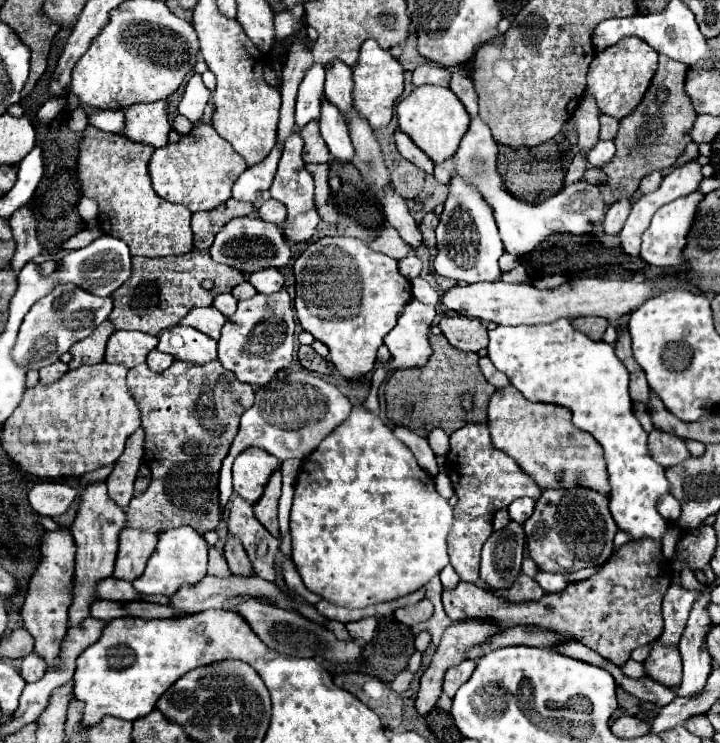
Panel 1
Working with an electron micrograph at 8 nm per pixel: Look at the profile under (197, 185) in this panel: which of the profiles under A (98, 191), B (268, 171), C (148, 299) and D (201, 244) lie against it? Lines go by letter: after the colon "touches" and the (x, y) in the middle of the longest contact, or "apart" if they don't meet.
A: touches (157, 193)
B: touches (235, 181)
C: apart
D: touches (213, 208)

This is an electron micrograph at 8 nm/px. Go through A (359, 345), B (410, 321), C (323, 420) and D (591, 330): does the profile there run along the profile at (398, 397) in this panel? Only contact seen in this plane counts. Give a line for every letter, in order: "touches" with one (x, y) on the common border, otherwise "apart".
A: apart
B: touches (420, 366)
C: apart
D: apart

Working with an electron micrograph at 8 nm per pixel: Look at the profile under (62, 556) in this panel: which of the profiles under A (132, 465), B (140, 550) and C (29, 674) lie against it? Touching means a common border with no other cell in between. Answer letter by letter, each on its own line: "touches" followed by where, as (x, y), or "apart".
A: apart
B: apart
C: touches (41, 658)

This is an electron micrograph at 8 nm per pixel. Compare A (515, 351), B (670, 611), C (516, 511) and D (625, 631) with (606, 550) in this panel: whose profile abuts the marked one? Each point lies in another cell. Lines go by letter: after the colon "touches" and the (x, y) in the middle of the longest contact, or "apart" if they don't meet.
A: touches (611, 514)
B: apart
C: touches (531, 513)
D: touches (607, 559)

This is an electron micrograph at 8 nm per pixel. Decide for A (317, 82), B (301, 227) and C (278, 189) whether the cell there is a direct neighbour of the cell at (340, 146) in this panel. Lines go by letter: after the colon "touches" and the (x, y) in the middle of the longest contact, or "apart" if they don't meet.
A: touches (320, 108)
B: apart
C: apart

